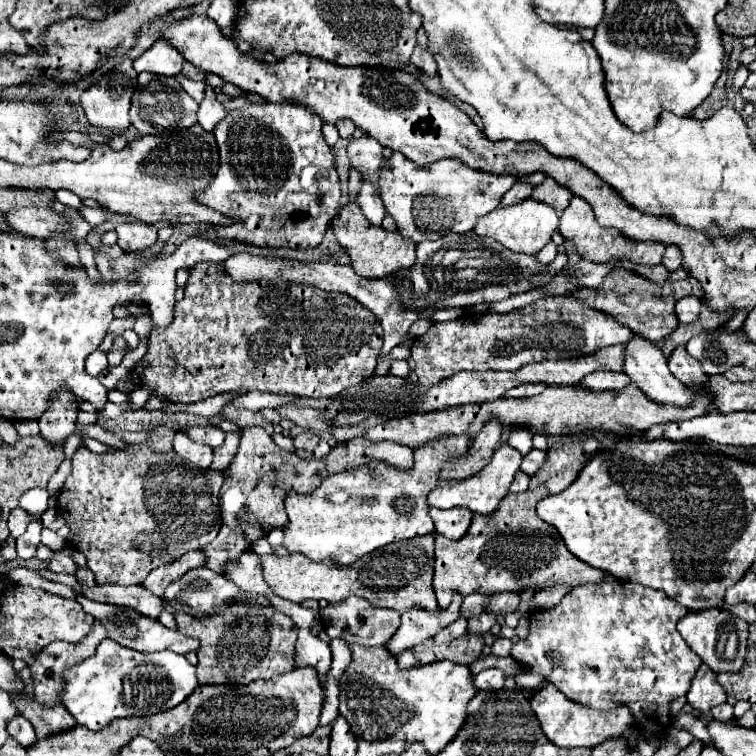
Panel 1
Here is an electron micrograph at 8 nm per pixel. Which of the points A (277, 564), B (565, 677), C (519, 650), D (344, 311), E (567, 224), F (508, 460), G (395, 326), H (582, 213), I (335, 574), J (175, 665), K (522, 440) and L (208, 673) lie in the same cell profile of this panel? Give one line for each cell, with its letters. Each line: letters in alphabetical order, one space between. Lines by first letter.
A I
B C
D
E H
F
G
J
K
L

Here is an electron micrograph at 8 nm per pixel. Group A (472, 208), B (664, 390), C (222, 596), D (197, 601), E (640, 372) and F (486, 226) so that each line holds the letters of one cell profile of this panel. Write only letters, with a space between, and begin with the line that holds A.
A
B E
C D
F

